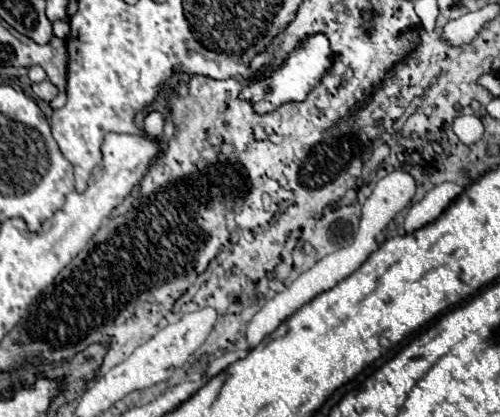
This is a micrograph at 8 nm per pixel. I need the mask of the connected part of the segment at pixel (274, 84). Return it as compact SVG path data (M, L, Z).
M307 34L307 38L299 40L299 46L295 46L295 50L291 50L291 54L287 54L287 58L279 66L269 66L249 76L239 92L239 98L249 100L257 114L273 112L287 102L303 102L307 94L321 82L333 60L335 54L331 50L327 34Z

